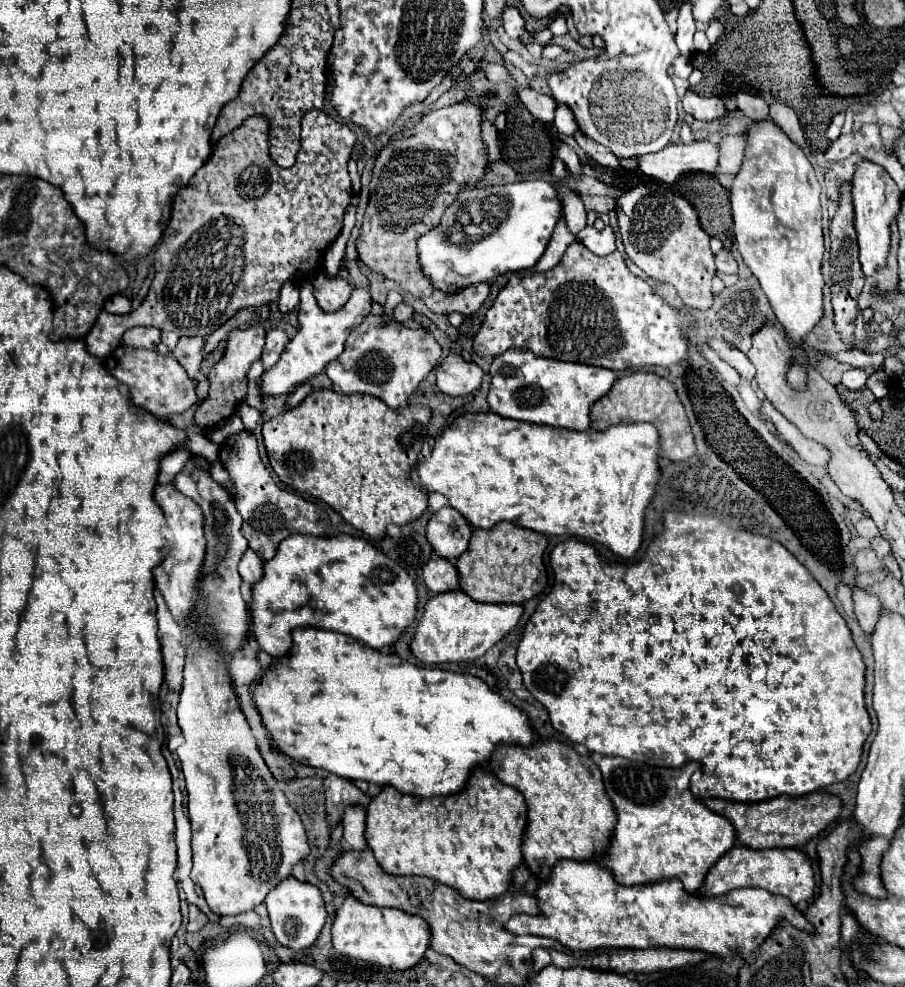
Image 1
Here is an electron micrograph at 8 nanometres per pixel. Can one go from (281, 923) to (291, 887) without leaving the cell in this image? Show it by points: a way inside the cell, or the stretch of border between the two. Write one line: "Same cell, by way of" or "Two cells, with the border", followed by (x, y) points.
Same cell, by way of (286, 904)

